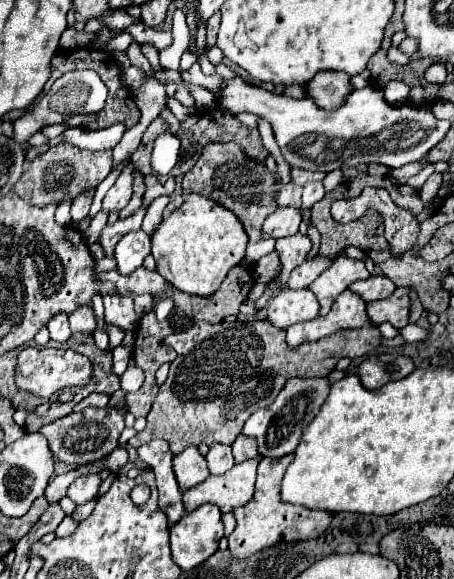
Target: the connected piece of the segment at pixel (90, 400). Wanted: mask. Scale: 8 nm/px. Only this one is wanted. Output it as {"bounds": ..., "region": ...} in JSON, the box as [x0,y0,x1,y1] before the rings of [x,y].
{"bounds":[73,393,111,412],"region":[[[92,393],[84,398],[79,404],[73,408],[73,412],[79,412],[86,407],[104,407],[107,406],[111,396],[102,393]]]}

